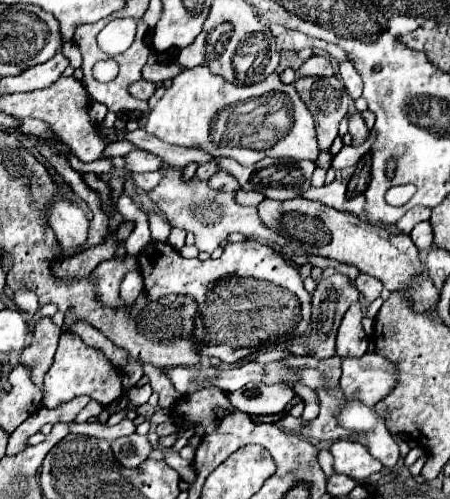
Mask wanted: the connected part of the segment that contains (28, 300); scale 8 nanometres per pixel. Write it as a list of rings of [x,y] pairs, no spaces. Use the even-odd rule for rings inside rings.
[[[22,288],[16,292],[16,308],[26,312],[26,314],[36,314],[38,312],[38,298],[34,292]]]

